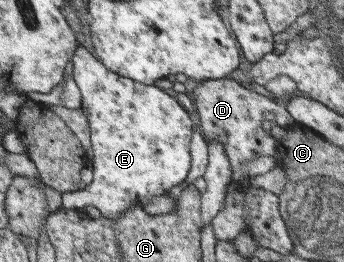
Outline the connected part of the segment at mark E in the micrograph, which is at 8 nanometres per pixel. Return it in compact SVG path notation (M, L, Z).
M80 46L73 61L78 96L90 131L92 182L76 193L63 193L63 207L83 210L91 205L104 218L128 211L150 197L166 195L189 171L191 119L179 103L159 91L108 70L87 48Z

